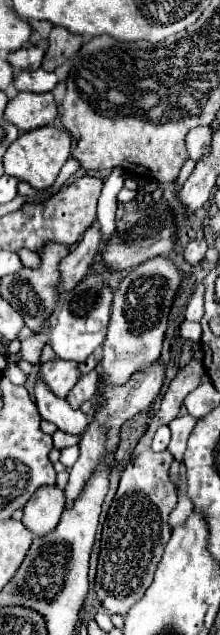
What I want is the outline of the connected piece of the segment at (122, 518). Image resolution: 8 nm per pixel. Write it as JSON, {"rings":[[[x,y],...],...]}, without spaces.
{"rings":[[[194,359],[184,369],[178,371],[178,375],[170,383],[162,399],[160,411],[154,415],[148,431],[138,441],[132,461],[122,471],[120,487],[116,491],[116,497],[110,505],[110,511],[102,529],[100,559],[98,559],[98,571],[94,581],[96,595],[100,597],[102,605],[112,613],[126,615],[126,611],[144,595],[146,587],[152,583],[156,565],[160,563],[164,547],[170,539],[168,515],[178,503],[176,487],[170,481],[170,463],[174,461],[174,457],[170,455],[170,451],[154,453],[150,443],[160,425],[168,425],[172,419],[178,417],[184,397],[200,385],[202,373],[204,373],[204,367]]]}

